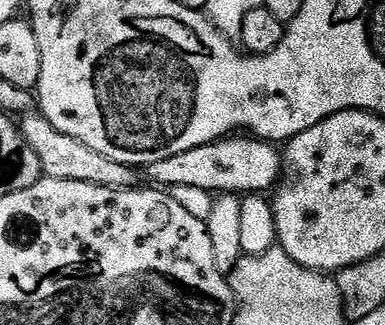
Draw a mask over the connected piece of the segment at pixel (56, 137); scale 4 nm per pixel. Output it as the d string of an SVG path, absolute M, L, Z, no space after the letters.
M28 113L23 116L24 123L19 124L20 134L38 153L40 170L47 178L62 181L86 181L90 185L102 185L110 189L132 189L137 186L137 168L127 167L118 161L110 161L110 157L102 157L102 153L94 153L90 145L82 145L82 141L74 141L74 137L66 137L54 125L50 125L48 118L39 113Z

